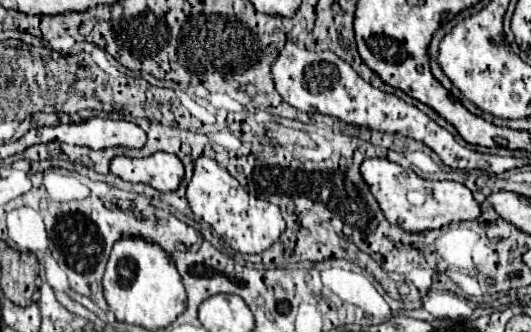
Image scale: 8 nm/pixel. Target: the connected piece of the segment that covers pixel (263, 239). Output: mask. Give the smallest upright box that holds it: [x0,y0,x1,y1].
[186,158,286,254]

